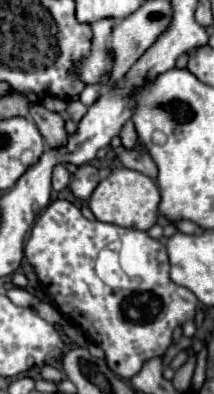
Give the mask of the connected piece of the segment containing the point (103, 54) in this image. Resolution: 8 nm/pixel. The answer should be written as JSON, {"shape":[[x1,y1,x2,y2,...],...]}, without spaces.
{"shape":[[101,19,93,27,93,41,91,49,83,61,77,61,69,73,77,75,85,85,97,85,107,71,107,39,111,35,111,19]]}

